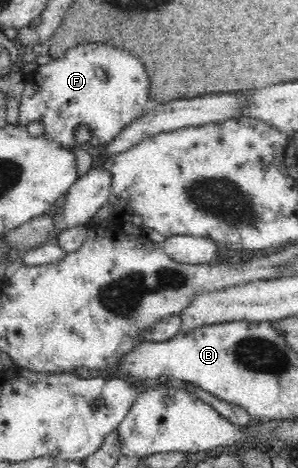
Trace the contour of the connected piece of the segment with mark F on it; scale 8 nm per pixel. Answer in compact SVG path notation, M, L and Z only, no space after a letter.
M102 42L82 43L71 47L60 59L39 66L30 75L23 74L23 79L25 91L19 105L19 124L26 126L31 121L39 121L44 127L45 135L64 148L80 145L74 140L74 130L80 124L87 125L91 130L89 144L92 147L111 142L121 129L144 113L144 106L150 95L150 81L142 63L134 55L128 55L126 51L114 49Z

